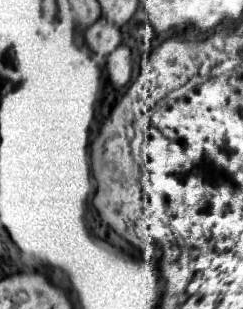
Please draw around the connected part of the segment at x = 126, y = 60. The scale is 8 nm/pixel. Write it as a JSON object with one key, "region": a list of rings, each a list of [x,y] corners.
{"region":[[[119,46],[107,56],[107,76],[117,88],[121,88],[131,80],[131,74],[133,74],[133,52],[129,46]]]}

